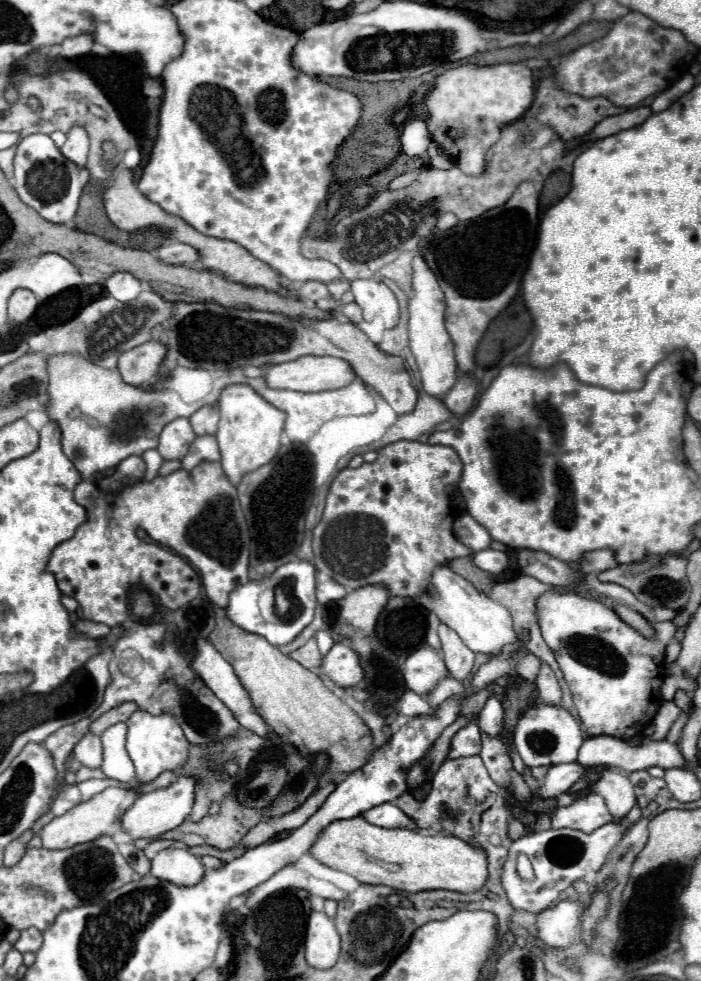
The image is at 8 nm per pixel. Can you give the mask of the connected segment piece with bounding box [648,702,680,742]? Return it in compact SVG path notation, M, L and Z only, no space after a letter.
M664 702L660 706L656 718L654 718L654 734L648 736L648 740L652 740L652 742L664 740L666 734L670 732L670 728L672 728L672 724L676 722L678 714L680 714L680 710L678 710L678 706L674 702Z

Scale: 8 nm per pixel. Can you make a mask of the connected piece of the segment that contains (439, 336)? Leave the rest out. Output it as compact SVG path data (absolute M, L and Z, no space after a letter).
M416 256L412 266L414 266L414 280L412 280L414 294L408 300L410 350L416 358L424 392L428 392L430 396L442 398L456 384L456 376L458 376L458 368L456 368L456 360L454 360L454 346L452 346L452 340L444 326L444 308L446 308L444 294L438 286L434 272L428 268L428 264L424 262L422 256Z

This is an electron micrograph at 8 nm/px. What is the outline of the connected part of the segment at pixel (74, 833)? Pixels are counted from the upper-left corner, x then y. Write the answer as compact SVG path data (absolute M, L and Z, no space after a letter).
M106 788L104 792L92 796L88 802L82 802L78 806L74 806L72 810L68 810L62 816L56 816L52 822L48 822L38 836L42 838L42 846L48 850L60 850L60 848L72 848L76 844L84 844L84 842L92 842L100 836L114 836L116 832L122 830L120 826L120 816L134 804L136 800L136 792L134 790L126 790L126 788Z

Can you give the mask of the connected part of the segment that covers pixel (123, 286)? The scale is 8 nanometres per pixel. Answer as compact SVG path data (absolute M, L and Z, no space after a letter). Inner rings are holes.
M116 272L108 280L104 280L102 286L120 302L122 302L122 290L132 292L132 300L142 292L142 282L138 278L134 278L132 274L128 274L128 272Z

